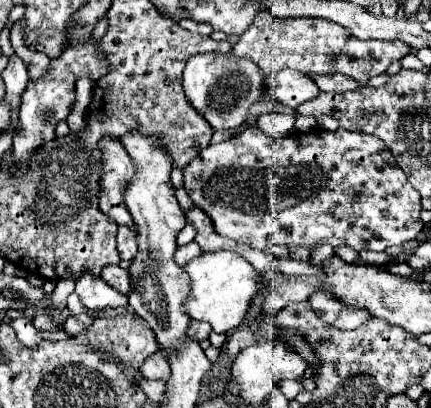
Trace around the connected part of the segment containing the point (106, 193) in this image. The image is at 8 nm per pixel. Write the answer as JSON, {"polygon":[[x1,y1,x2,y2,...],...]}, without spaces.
{"polygon":[[105,138,99,142,103,150,103,174,101,174,101,200,99,208,105,216,119,226,129,226,135,232,133,220,125,206,125,188,135,176,135,164,129,158,121,142]]}

